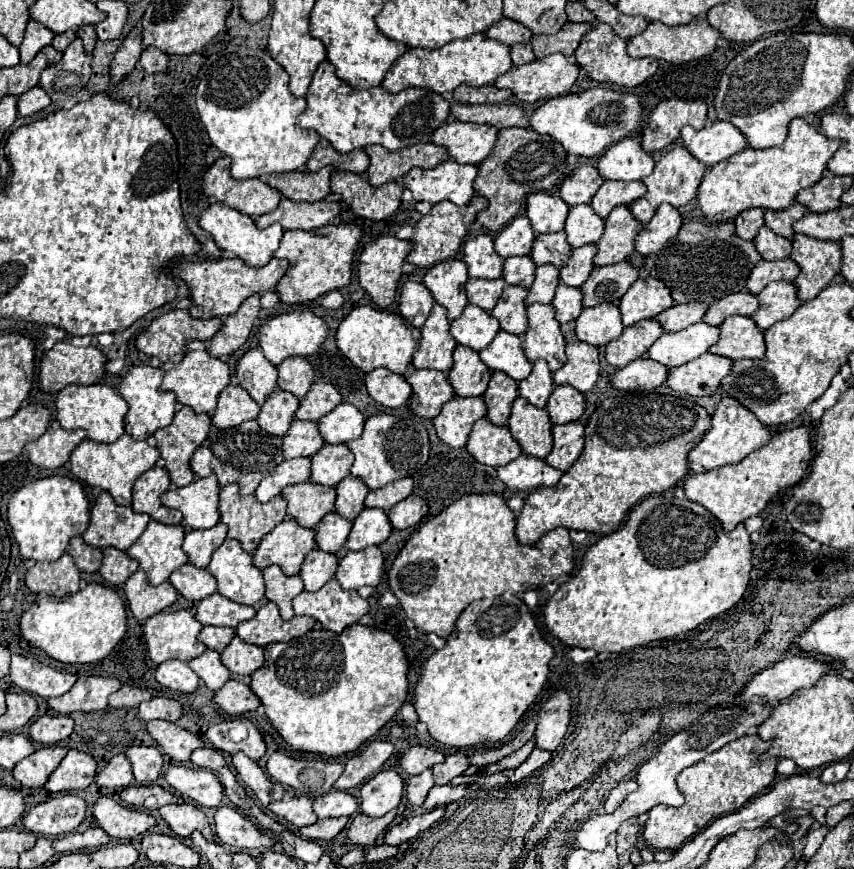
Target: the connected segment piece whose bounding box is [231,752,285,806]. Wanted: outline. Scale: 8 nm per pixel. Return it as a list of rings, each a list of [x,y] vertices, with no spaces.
[[[237,752],[237,754],[231,758],[231,762],[233,762],[233,766],[237,768],[237,774],[239,774],[241,782],[243,782],[249,790],[253,790],[255,798],[257,798],[263,806],[267,806],[269,802],[279,800],[279,796],[283,796],[285,788],[283,788],[281,784],[277,786],[277,784],[257,766],[257,762],[251,760],[251,758],[247,758],[247,756],[243,756],[243,752]]]

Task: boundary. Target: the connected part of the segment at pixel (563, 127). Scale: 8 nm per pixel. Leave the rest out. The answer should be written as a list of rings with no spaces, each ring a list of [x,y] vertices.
[[[597,86],[585,92],[547,100],[531,116],[531,128],[539,134],[549,134],[553,140],[561,142],[569,154],[593,158],[603,154],[611,144],[643,128],[643,104],[641,98],[635,94]]]

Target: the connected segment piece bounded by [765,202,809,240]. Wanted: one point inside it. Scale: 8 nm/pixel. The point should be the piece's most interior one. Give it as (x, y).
(781, 222)

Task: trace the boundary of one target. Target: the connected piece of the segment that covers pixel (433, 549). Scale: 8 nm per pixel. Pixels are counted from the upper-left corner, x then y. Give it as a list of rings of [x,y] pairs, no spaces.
[[[469,494],[453,502],[447,510],[427,520],[401,548],[399,556],[389,570],[389,586],[403,604],[403,610],[413,624],[423,632],[435,632],[447,638],[455,630],[459,614],[479,598],[499,596],[505,590],[519,594],[525,590],[543,588],[563,574],[571,574],[575,568],[575,550],[567,528],[551,530],[535,546],[523,546],[515,536],[515,514],[507,506],[507,500],[497,494]]]

